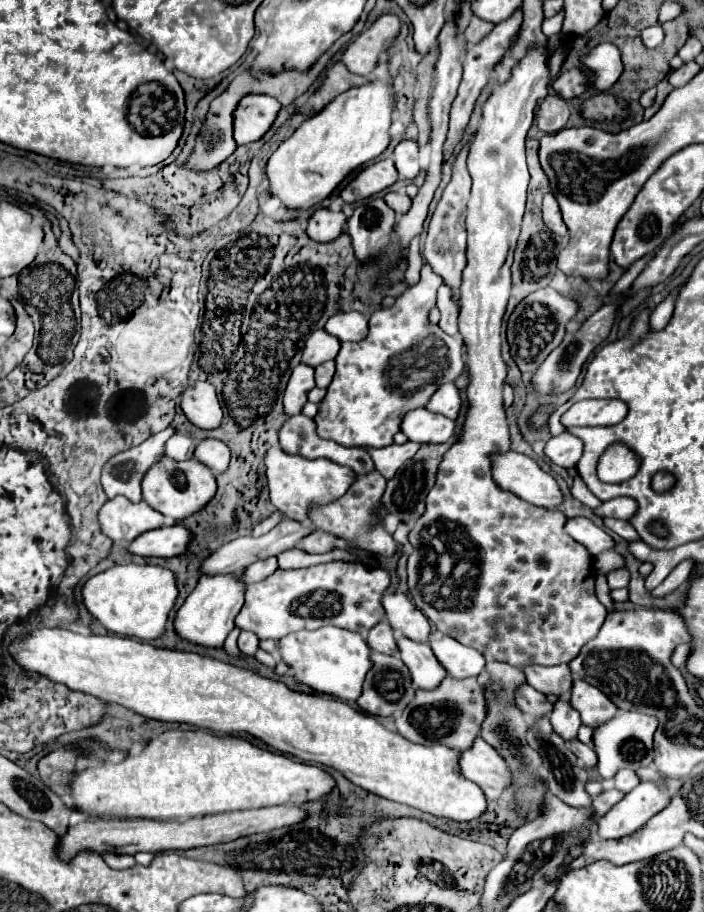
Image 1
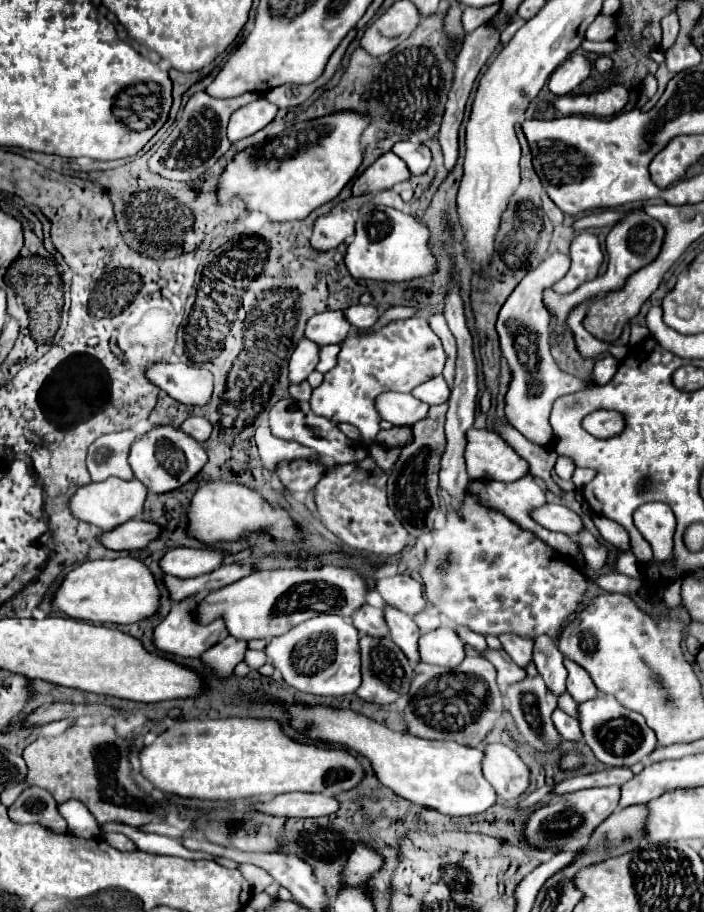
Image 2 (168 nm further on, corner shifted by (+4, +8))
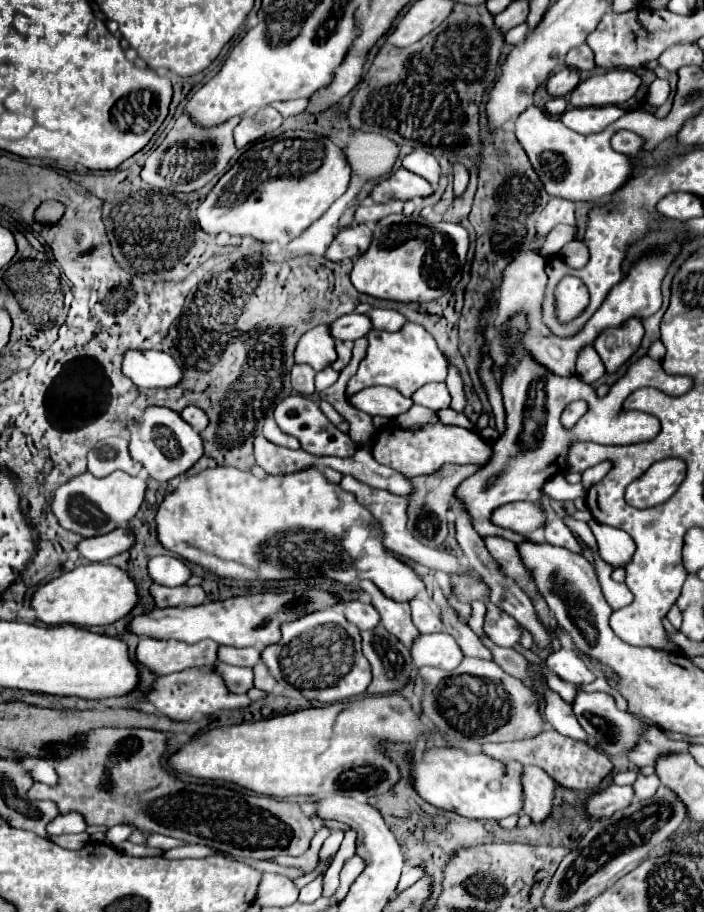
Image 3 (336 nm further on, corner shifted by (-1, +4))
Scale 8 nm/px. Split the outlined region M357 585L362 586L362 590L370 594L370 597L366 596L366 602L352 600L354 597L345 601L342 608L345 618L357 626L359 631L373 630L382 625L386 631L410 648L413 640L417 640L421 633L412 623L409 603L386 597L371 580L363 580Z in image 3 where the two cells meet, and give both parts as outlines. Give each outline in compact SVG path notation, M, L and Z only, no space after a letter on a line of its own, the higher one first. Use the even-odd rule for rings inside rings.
M363 580L358 582L357 585L362 586L362 590L366 594L370 594L370 597L366 597L373 604L373 608L378 611L384 629L391 632L397 640L410 648L413 640L417 640L421 633L417 631L415 624L412 623L409 603L402 603L386 597L371 580Z
M353 598L345 601L342 608L345 618L357 626L359 631L373 630L380 626L380 615L376 608L373 608L370 600L365 599L366 602L360 602L360 600L352 600Z

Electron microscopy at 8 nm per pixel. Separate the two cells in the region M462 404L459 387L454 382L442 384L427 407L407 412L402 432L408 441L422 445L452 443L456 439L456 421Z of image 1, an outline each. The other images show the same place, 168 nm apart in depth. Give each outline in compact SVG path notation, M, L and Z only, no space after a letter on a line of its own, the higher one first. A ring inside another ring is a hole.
M454 382L442 384L427 404L427 410L446 416L450 420L458 420L462 410L462 398L459 387Z
M418 408L403 417L402 432L418 444L445 444L456 439L457 423L446 416Z

